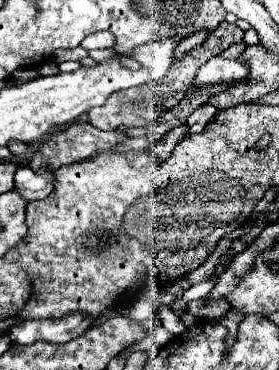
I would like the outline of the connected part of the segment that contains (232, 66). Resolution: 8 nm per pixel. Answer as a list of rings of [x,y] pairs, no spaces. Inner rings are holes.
[[[236,42],[222,54],[210,58],[196,76],[194,84],[202,84],[204,88],[214,88],[212,94],[222,92],[222,84],[228,84],[230,80],[242,80],[248,72],[246,64],[242,64],[240,56],[248,48],[246,42]],[[212,84],[212,86],[210,86]]]

